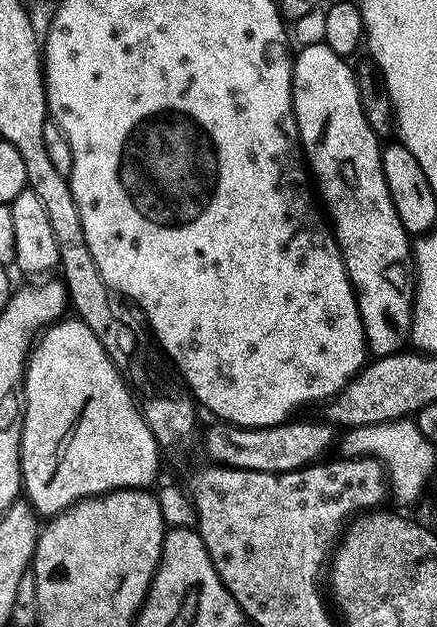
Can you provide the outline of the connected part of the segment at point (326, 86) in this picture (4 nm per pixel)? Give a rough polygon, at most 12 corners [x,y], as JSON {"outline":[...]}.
{"outline":[[346,57],[293,62],[304,159],[370,353],[406,351],[415,248]]}

